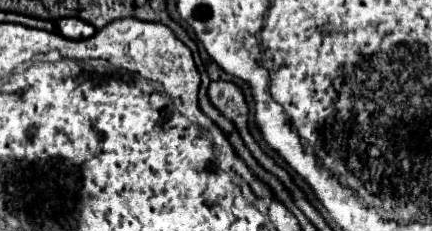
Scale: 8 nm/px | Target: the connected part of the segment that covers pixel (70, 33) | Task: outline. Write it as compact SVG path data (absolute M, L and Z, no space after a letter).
M60 19L58 21L58 31L66 39L88 39L96 33L96 27L80 21L80 19Z

